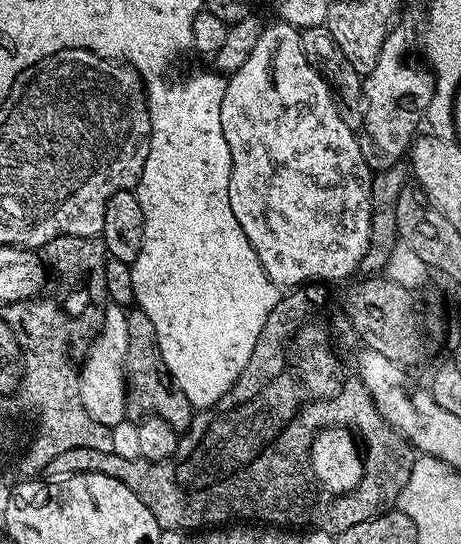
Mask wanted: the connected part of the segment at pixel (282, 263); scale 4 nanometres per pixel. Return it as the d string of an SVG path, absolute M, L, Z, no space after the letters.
M274 20L270 26L268 23L262 29L259 40L255 40L255 48L251 48L243 68L228 75L225 83L221 123L223 136L231 148L231 184L229 185L231 212L235 212L235 220L239 220L239 228L243 228L243 234L247 236L251 248L257 250L267 276L278 288L285 288L289 282L289 274L349 274L353 269L356 271L369 247L373 211L373 205L369 199L371 171L363 160L358 135L351 128L347 128L347 124L343 124L343 116L339 116L337 107L338 103L335 101L333 91L329 89L328 82L321 77L320 72L311 65L303 52L301 31L296 26L280 20Z

